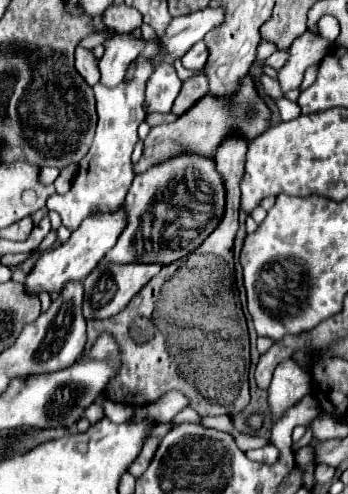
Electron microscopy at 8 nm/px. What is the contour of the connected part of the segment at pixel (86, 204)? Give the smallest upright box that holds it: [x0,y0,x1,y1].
[46,58,154,230]

